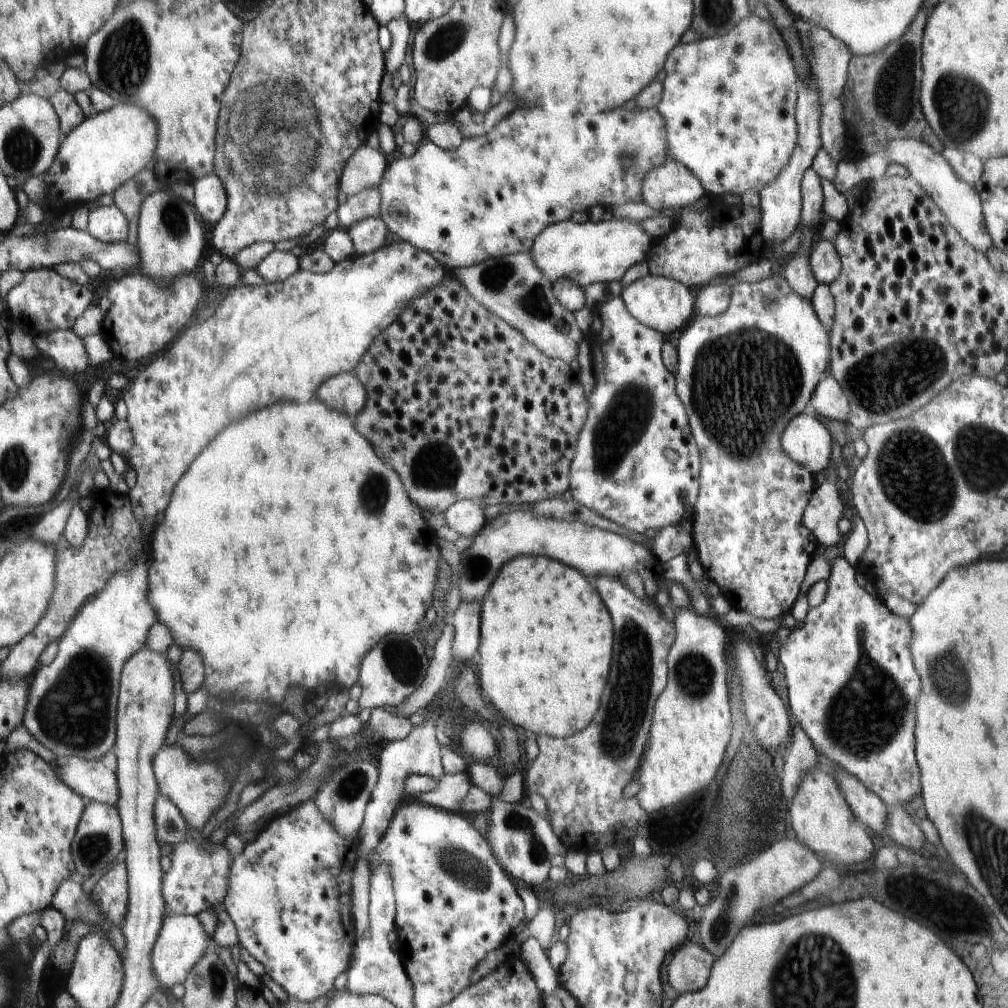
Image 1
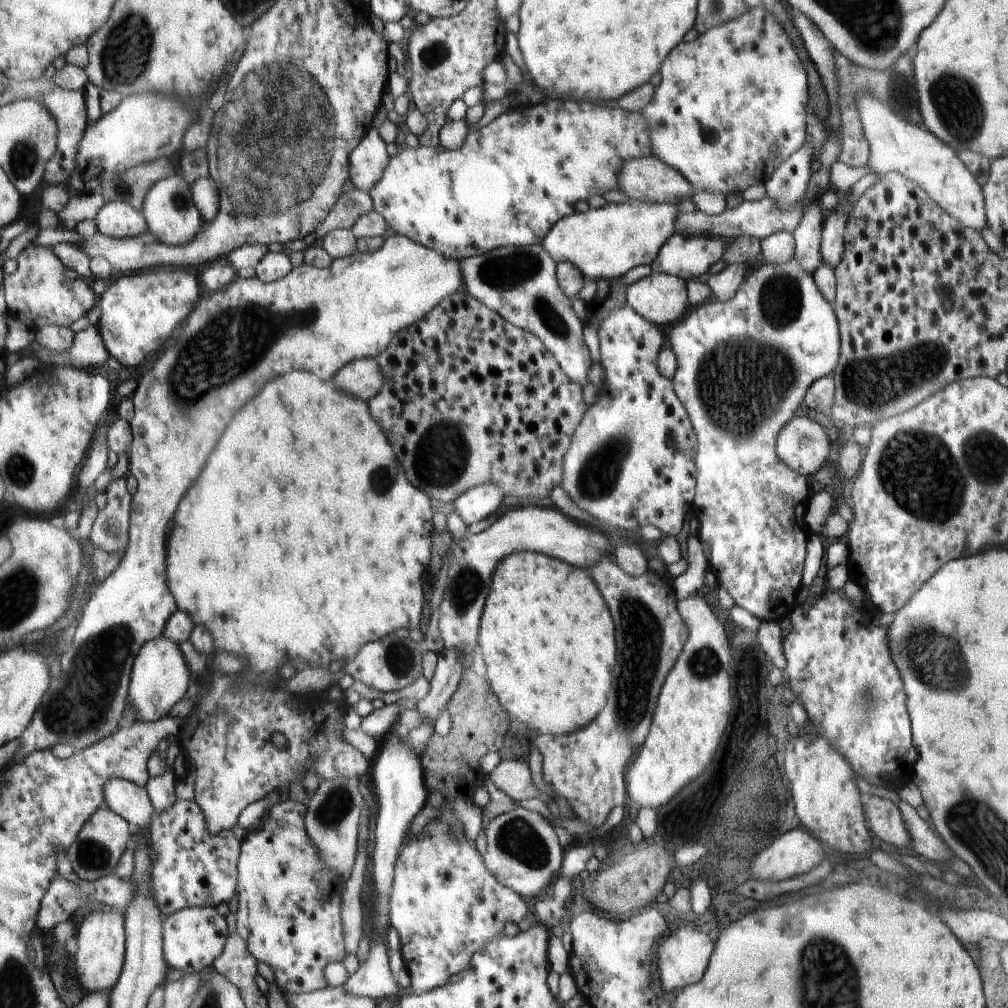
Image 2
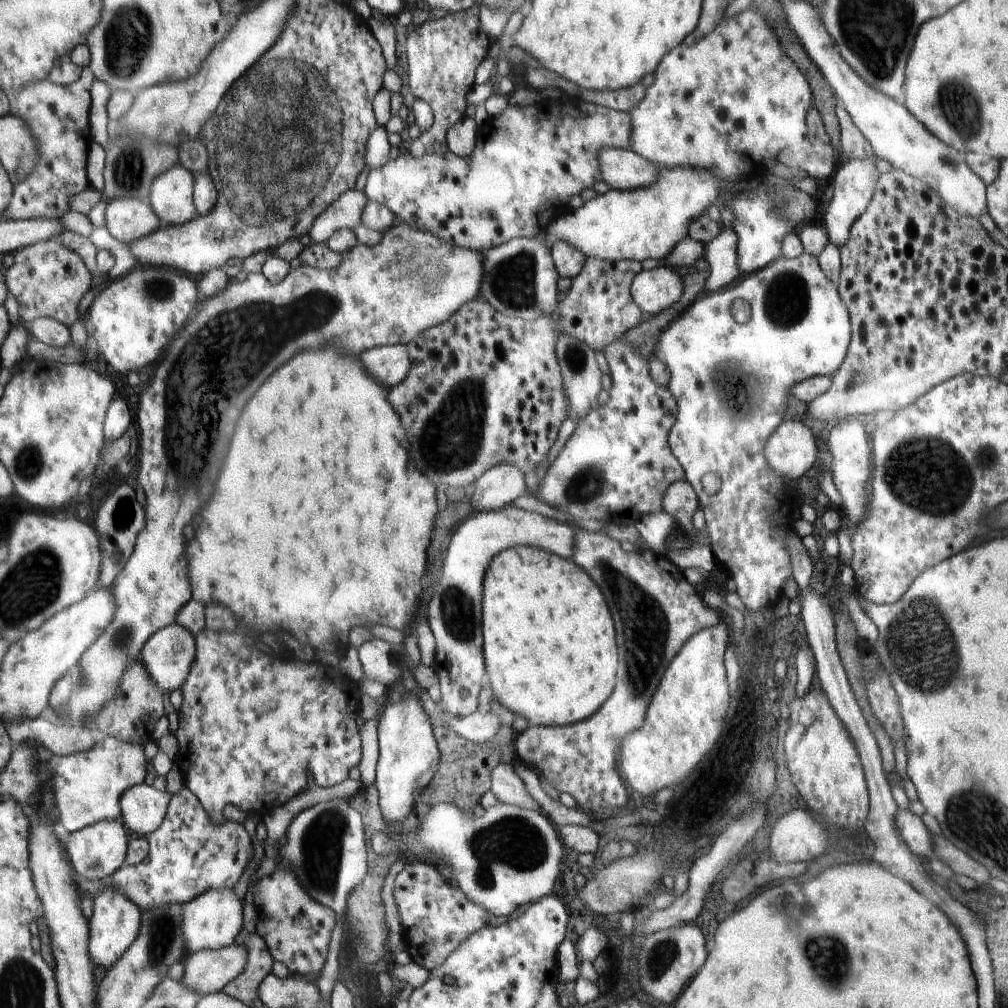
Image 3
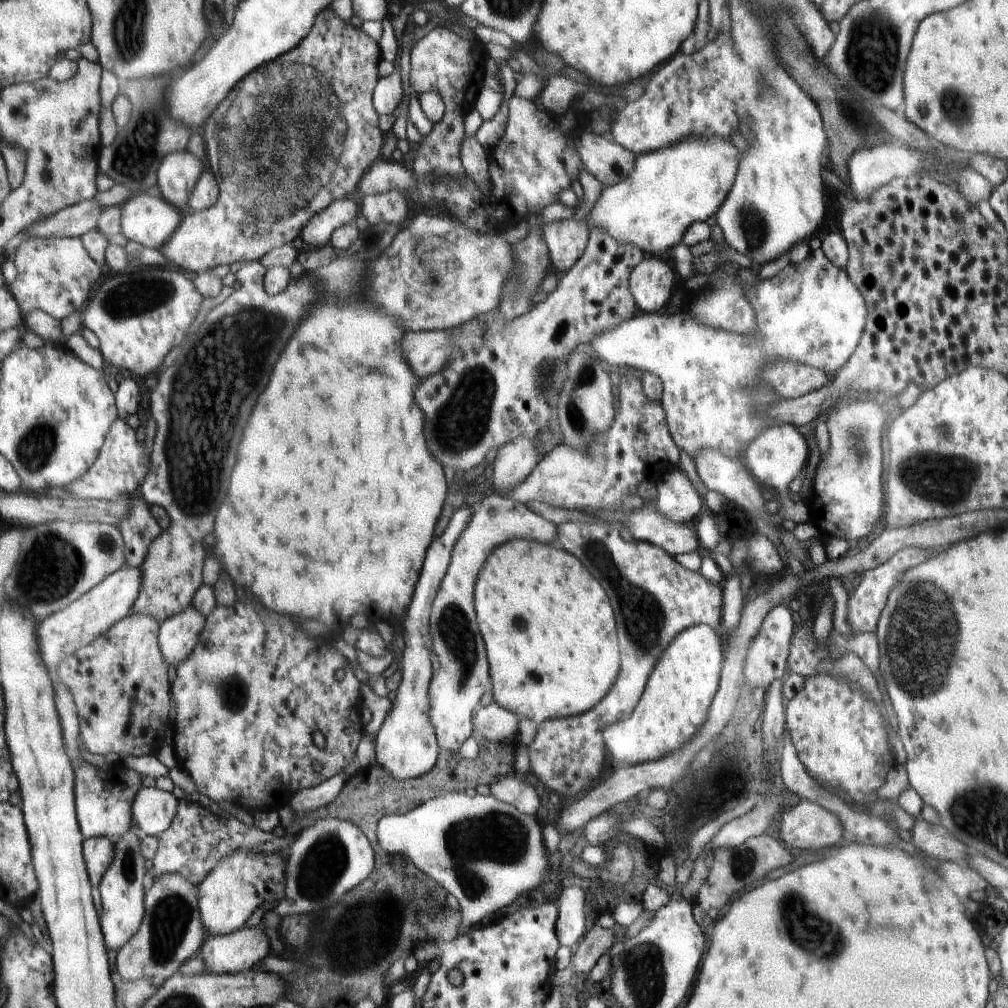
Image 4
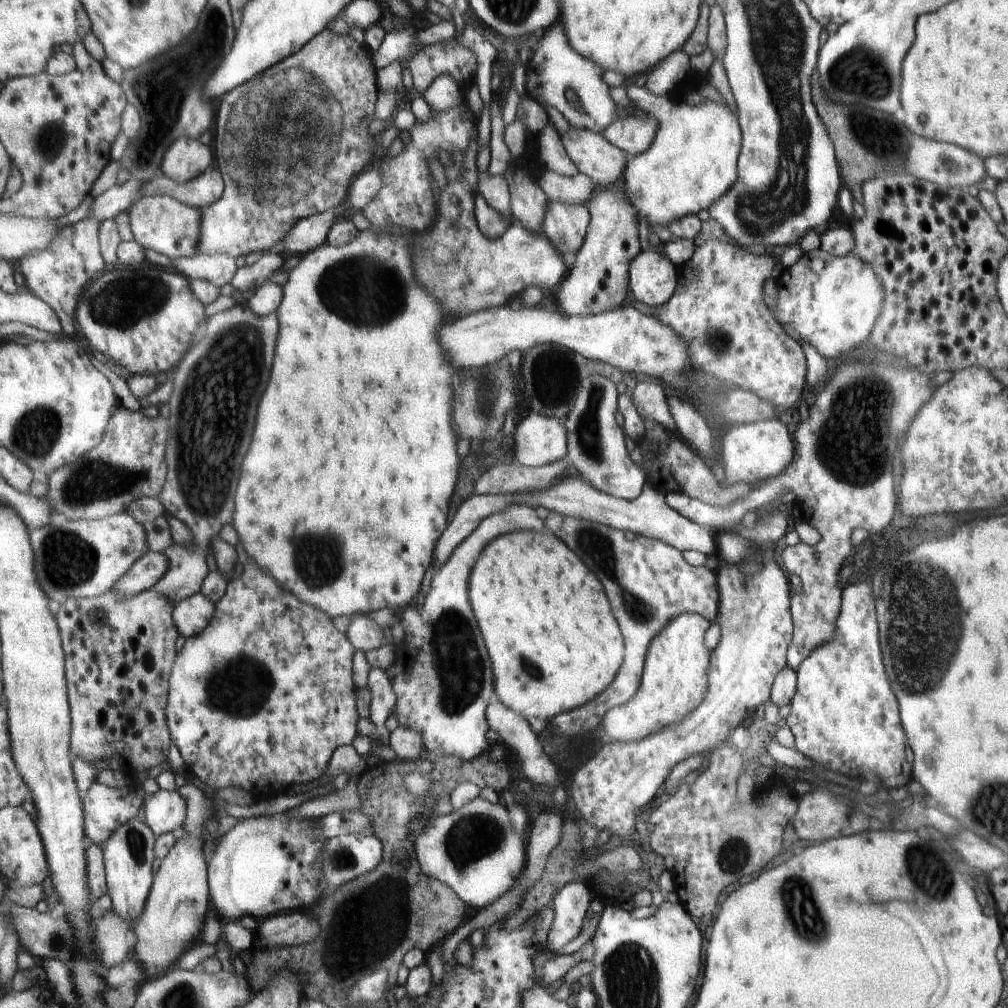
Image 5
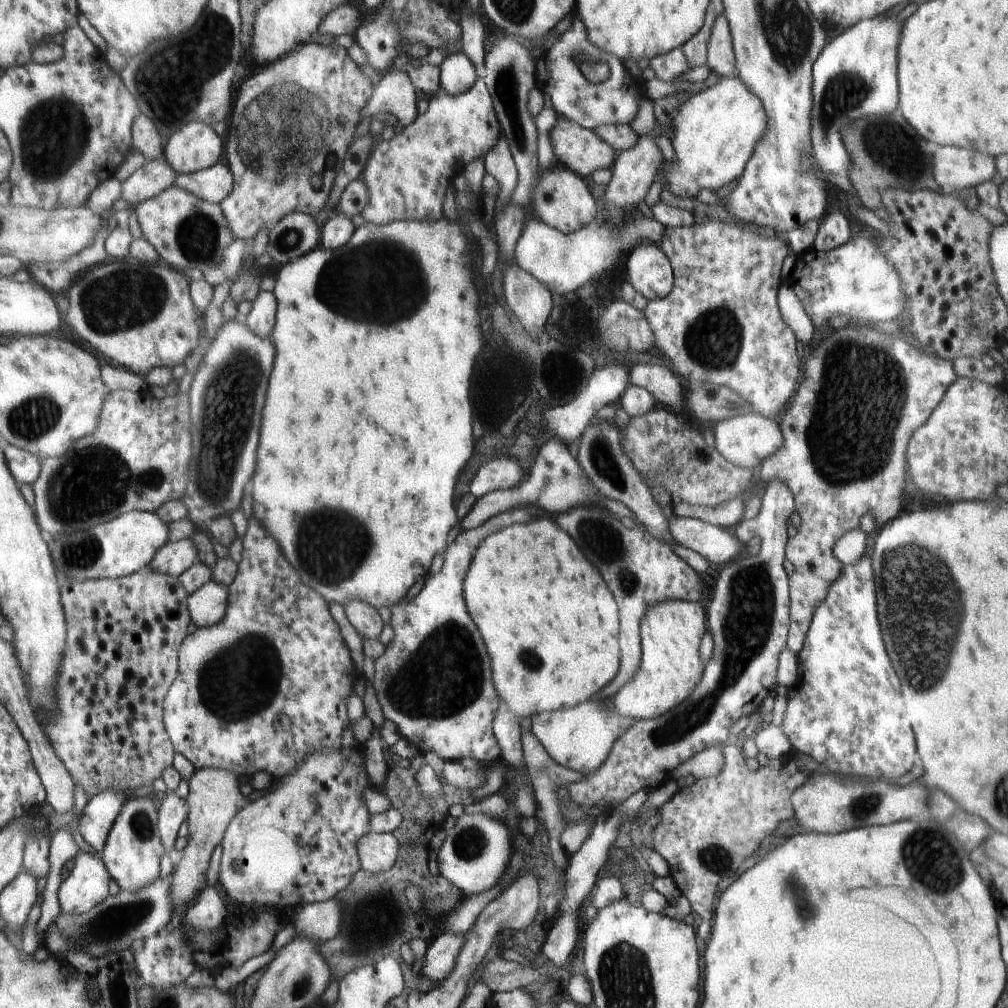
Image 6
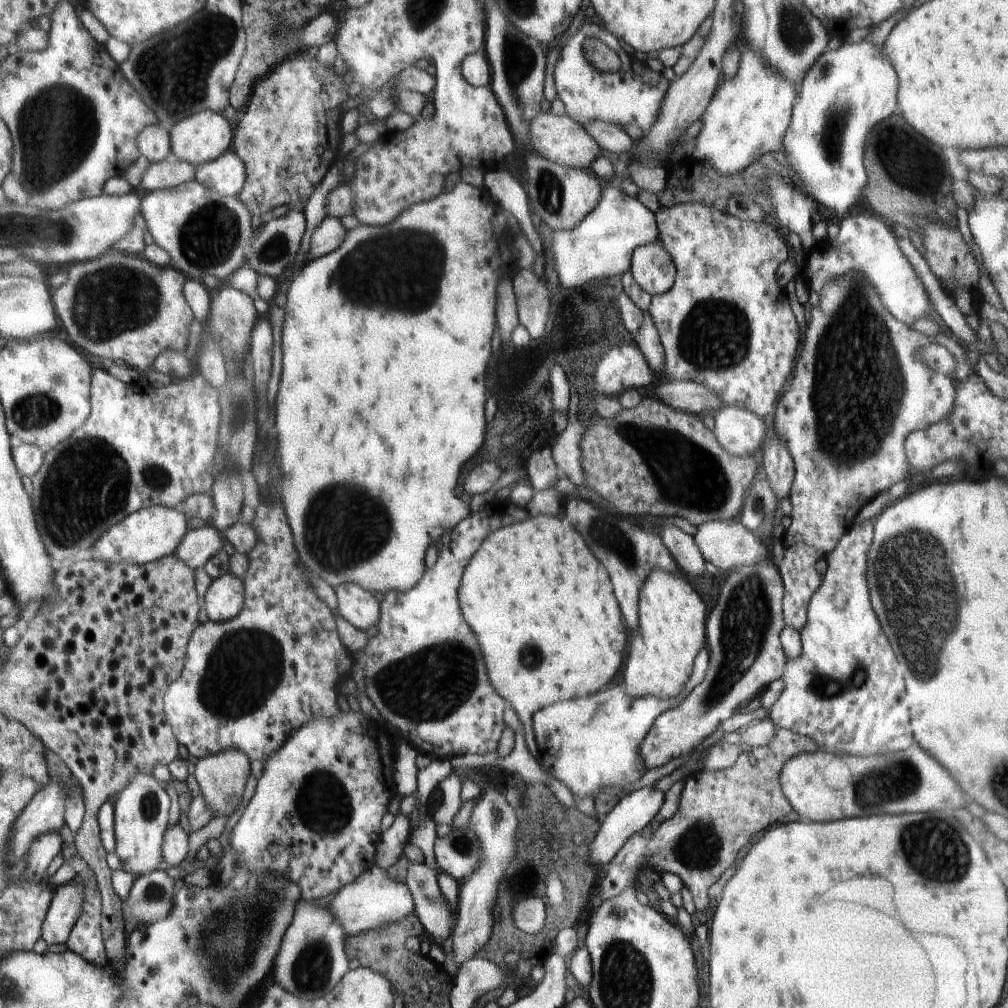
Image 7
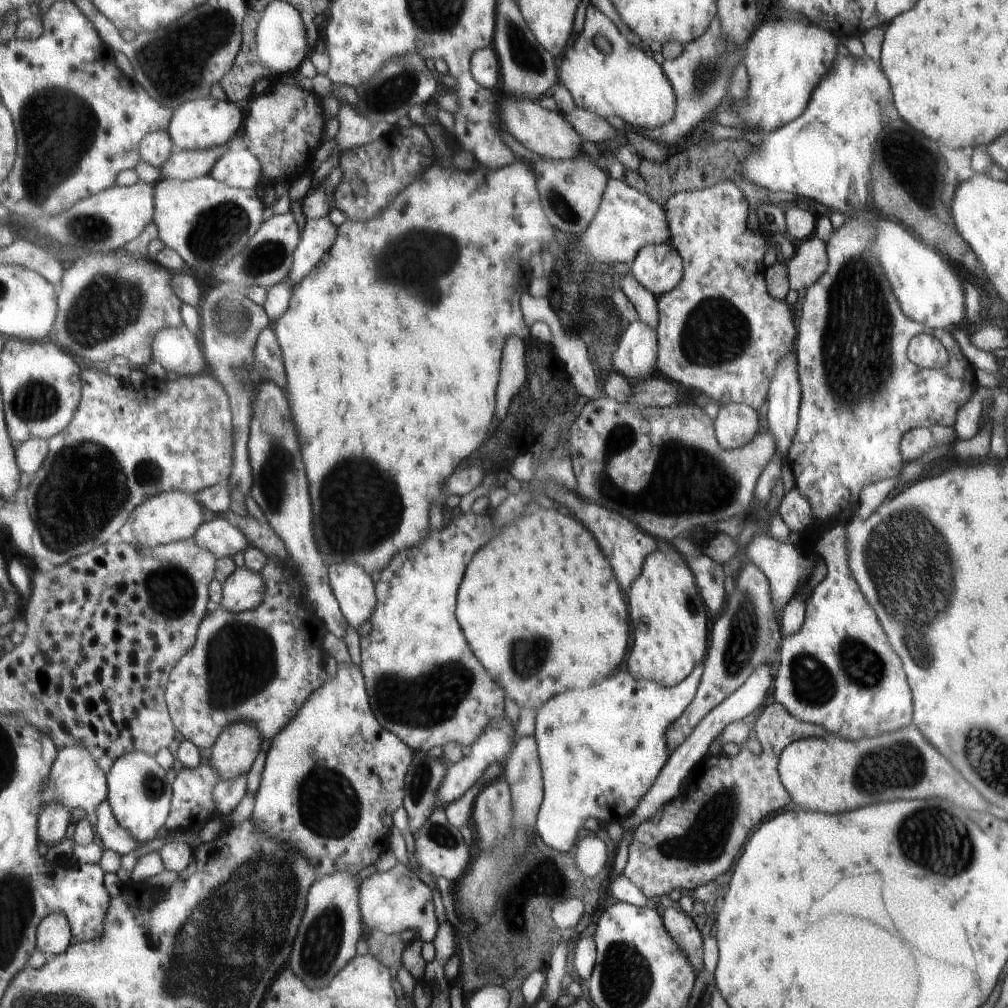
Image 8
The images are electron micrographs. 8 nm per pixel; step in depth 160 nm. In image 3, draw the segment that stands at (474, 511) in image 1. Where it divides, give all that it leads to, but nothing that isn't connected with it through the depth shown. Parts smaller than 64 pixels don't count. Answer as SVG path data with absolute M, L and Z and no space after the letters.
M507 463L488 469L476 481L471 497L474 508L482 513L506 507L527 493L524 477L519 468Z

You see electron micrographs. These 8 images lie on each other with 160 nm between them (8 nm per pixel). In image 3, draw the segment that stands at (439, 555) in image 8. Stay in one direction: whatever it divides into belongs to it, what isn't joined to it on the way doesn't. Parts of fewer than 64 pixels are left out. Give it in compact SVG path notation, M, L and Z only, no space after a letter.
M506 506L497 511L479 511L471 518L464 519L455 526L451 534L436 584L429 588L427 621L435 640L434 668L439 680L442 699L440 711L456 716L469 715L476 710L478 694L485 676L482 597L484 575L493 559L503 550L518 546L532 545L559 555L560 558L574 560L574 532L568 524L556 524L556 520Z

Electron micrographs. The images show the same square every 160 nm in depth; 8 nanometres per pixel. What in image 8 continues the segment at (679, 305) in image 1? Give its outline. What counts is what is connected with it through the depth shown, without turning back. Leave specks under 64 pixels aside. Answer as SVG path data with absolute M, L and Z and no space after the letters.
M670 242L644 246L631 267L634 278L656 297L671 293L683 281L683 260Z

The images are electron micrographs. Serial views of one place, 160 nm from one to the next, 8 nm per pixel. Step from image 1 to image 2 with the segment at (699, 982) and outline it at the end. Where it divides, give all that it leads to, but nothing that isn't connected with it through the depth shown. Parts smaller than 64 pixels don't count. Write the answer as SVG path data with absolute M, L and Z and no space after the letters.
M680 927L665 938L658 949L658 966L664 988L674 990L674 988L686 988L688 985L699 983L710 966L712 950L714 944L706 933L690 927Z

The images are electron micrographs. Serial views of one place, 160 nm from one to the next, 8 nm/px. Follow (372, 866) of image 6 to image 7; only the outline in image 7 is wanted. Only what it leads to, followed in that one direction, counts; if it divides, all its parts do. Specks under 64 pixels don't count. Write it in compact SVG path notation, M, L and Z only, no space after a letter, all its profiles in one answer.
M398 814L394 818L394 823L380 838L379 848L376 850L375 865L382 870L390 869L403 856L404 848L408 841L411 823L408 816Z

